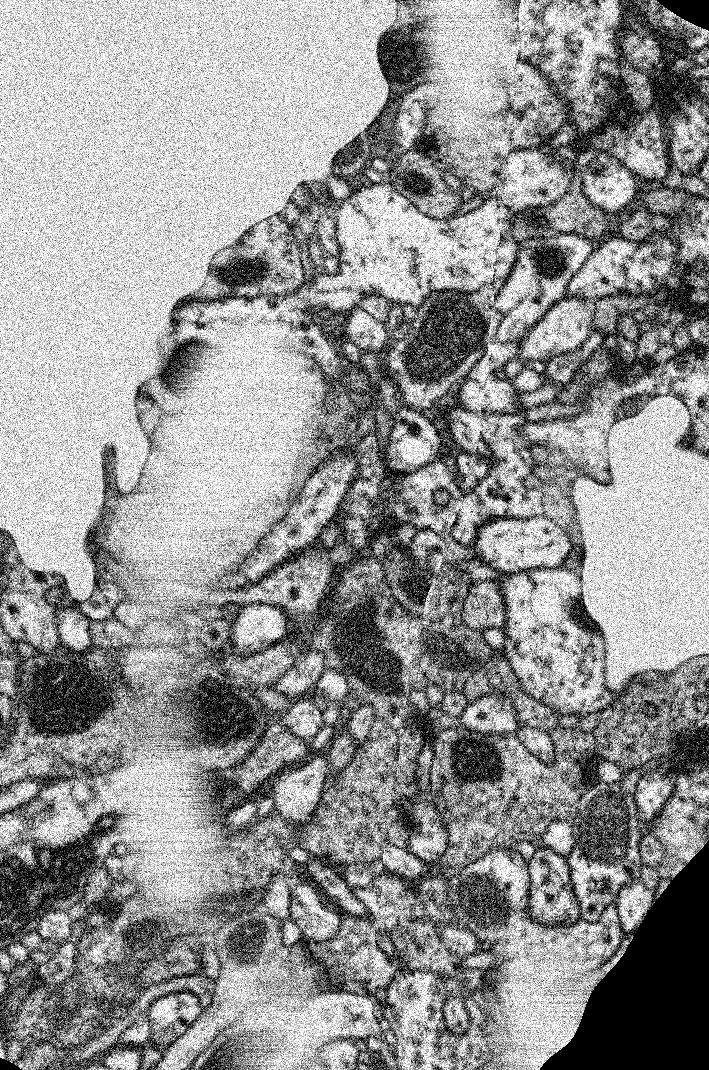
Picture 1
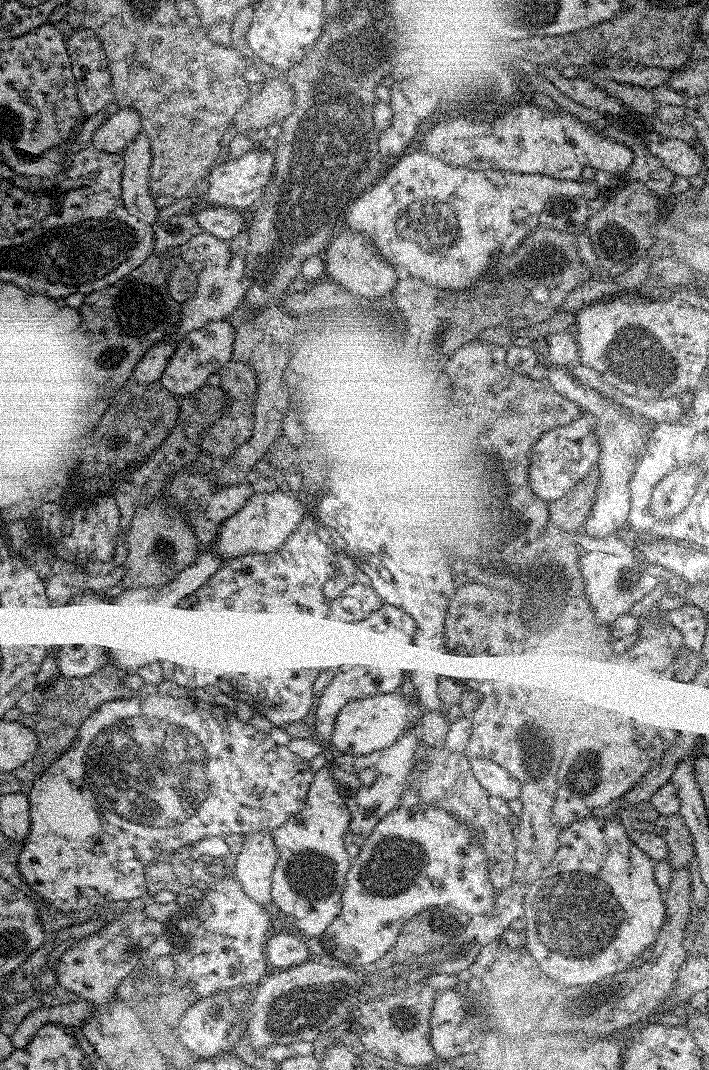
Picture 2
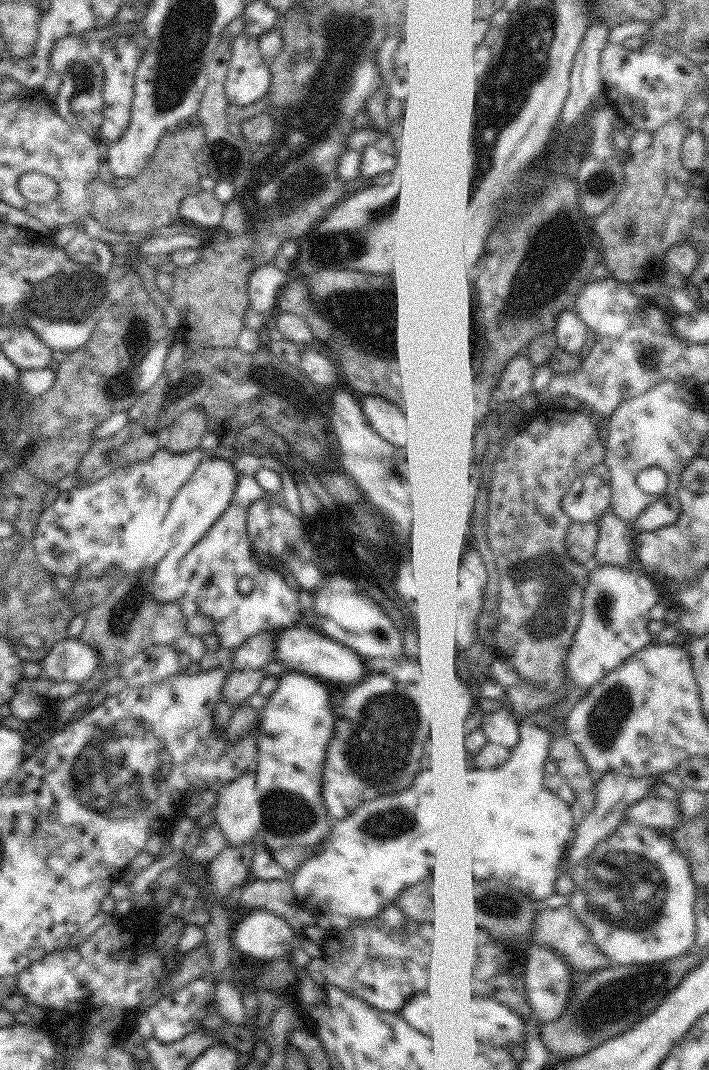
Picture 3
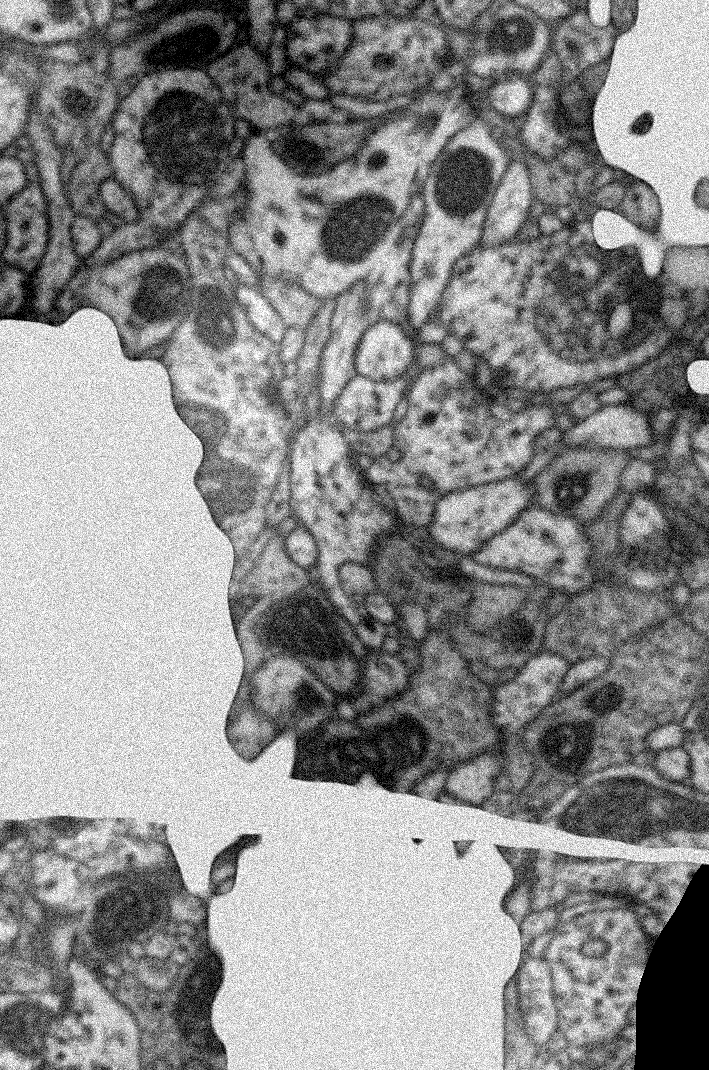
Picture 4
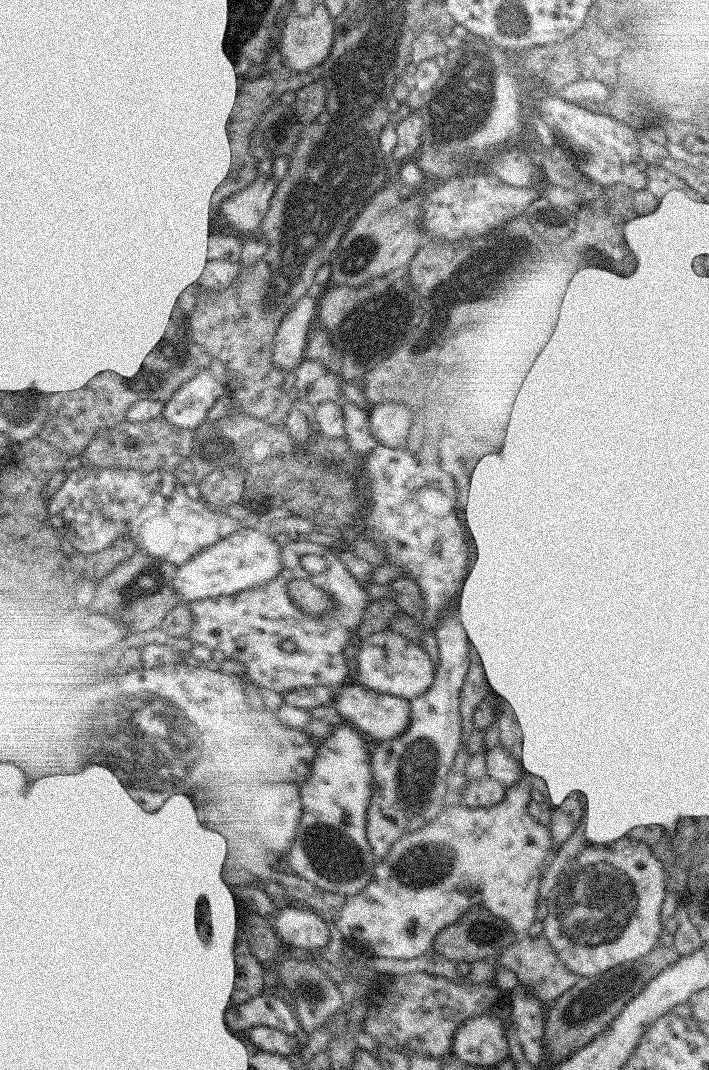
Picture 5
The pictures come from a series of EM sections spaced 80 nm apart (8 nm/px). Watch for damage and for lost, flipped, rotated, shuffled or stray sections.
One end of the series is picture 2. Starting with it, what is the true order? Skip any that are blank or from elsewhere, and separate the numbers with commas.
2, 4, 5, 3, 1

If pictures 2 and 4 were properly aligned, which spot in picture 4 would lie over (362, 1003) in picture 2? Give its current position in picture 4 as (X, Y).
(431, 77)

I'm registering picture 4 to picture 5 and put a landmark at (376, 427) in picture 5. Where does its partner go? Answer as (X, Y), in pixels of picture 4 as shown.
(310, 556)

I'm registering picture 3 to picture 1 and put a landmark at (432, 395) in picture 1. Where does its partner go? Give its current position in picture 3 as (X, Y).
(370, 680)

